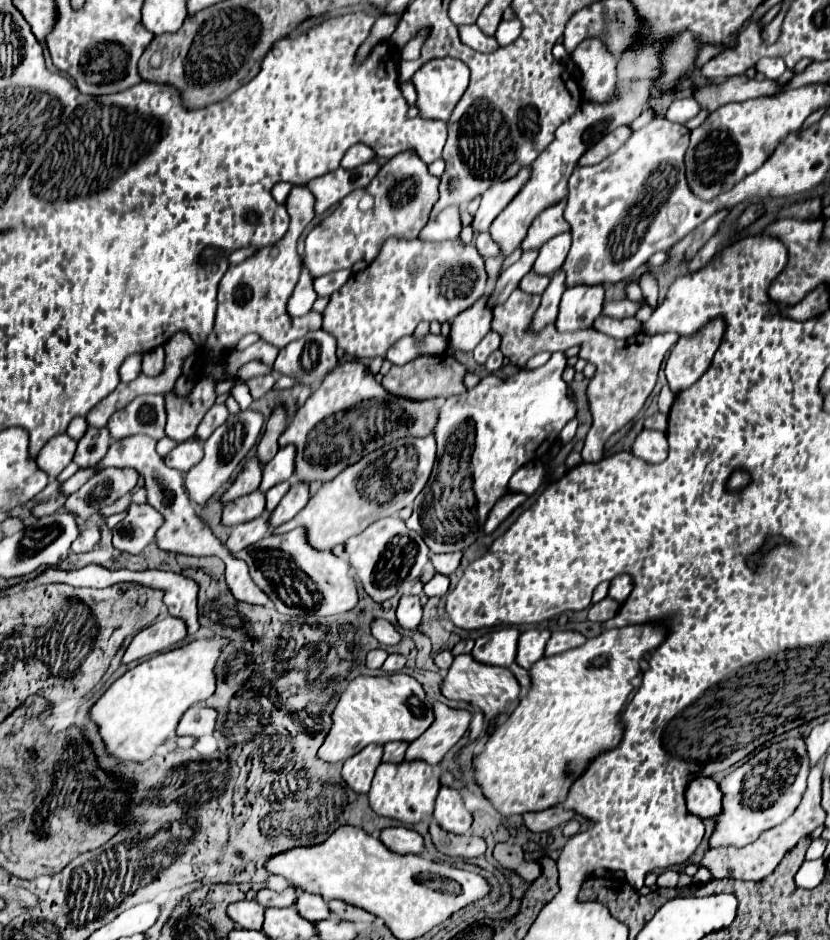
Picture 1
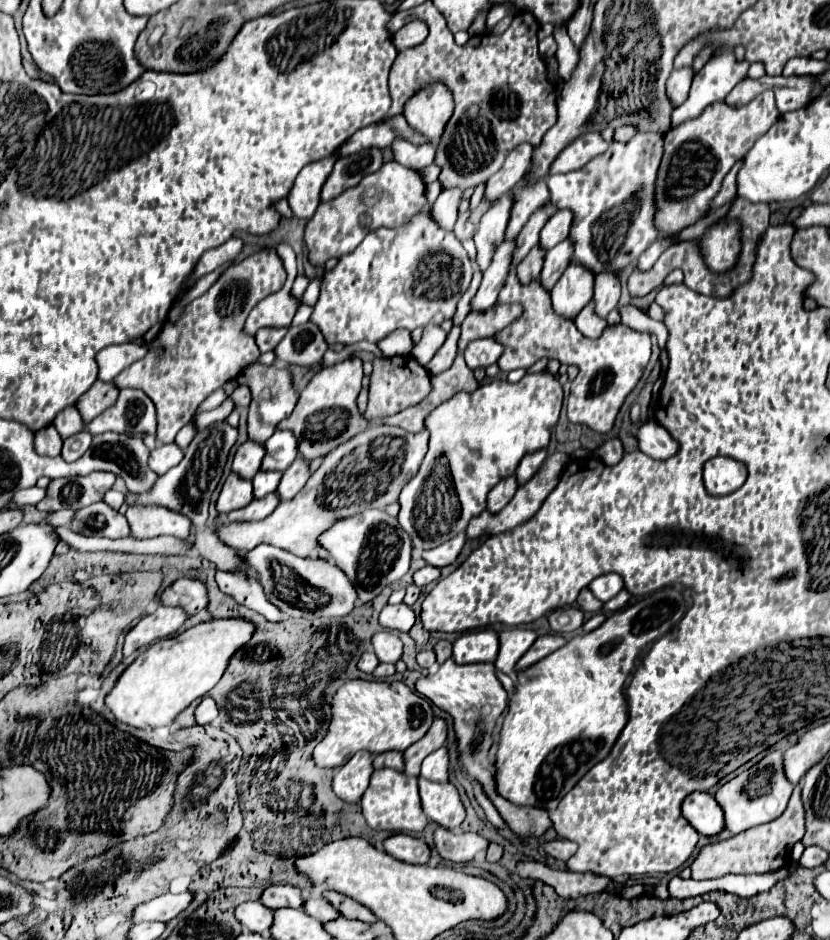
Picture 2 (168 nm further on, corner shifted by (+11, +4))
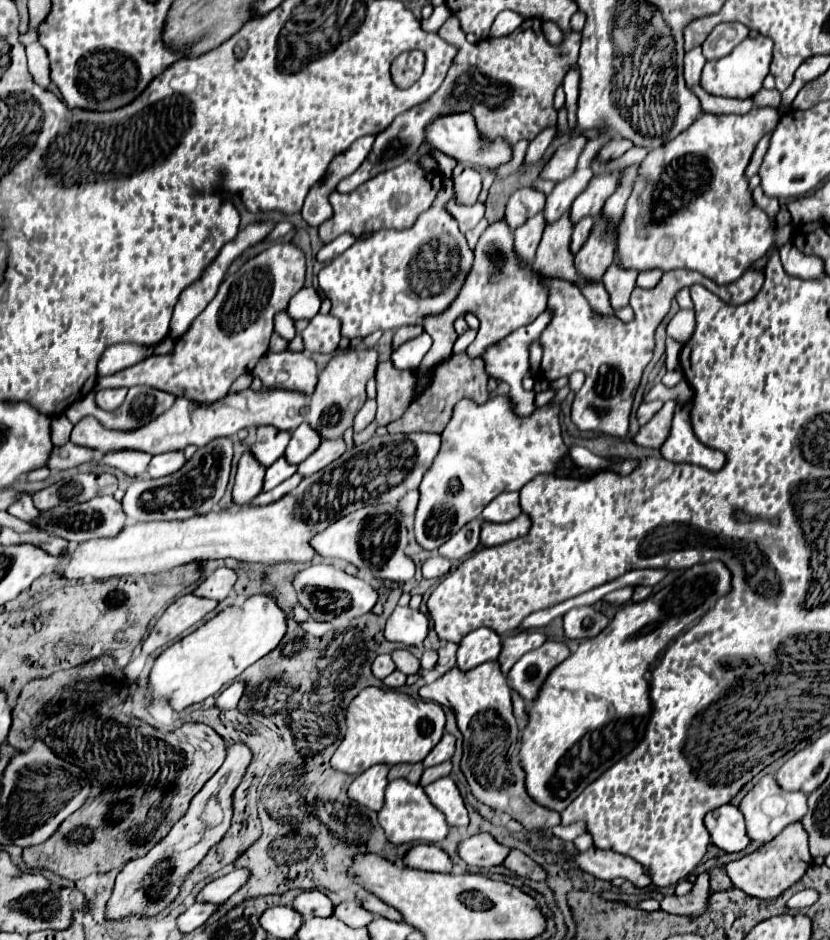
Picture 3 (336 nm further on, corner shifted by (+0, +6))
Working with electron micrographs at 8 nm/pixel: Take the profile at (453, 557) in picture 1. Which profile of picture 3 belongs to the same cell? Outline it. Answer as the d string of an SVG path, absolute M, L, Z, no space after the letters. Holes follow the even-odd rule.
M473 519L459 533L455 533L445 545L441 545L437 549L439 555L443 555L451 561L459 561L459 559L467 557L479 545L479 531L481 531L481 519Z

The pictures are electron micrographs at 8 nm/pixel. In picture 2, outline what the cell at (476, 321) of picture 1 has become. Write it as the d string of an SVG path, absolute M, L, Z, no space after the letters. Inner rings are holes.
M504 241L496 253L494 253L494 259L490 263L490 267L484 271L484 277L482 277L482 283L480 283L480 289L476 293L476 297L472 299L472 309L488 309L496 303L498 299L498 293L510 273L510 267L512 267L512 255L514 255L514 249L516 249L516 241Z

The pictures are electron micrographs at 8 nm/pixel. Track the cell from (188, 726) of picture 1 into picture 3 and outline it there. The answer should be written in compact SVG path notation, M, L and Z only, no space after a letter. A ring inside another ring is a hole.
M233 681L233 683L217 697L215 707L219 707L219 709L235 709L241 695L243 695L243 683Z

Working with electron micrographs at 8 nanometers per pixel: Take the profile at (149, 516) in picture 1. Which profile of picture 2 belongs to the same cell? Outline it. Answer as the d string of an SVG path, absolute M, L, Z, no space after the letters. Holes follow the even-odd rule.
M104 501L78 509L70 523L70 529L86 537L94 535L94 537L108 537L108 539L120 539L130 533L126 517L114 511Z

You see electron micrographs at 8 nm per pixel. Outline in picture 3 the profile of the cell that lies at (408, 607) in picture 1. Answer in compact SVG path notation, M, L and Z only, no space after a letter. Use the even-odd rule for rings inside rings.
M395 607L391 617L387 619L385 637L403 645L421 645L427 635L429 621L419 609L411 607Z

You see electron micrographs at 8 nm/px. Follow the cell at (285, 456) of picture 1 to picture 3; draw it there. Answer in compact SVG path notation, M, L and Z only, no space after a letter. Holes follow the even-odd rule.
M301 423L295 431L291 431L291 441L285 451L285 459L291 465L299 465L305 461L321 443L321 437L317 431L313 431L307 423Z

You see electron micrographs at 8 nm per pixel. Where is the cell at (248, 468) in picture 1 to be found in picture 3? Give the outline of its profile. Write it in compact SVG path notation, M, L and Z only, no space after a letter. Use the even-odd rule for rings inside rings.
M263 425L257 429L255 443L249 445L249 451L253 453L253 457L259 463L269 467L285 453L289 439L291 439L289 431L281 431L281 429L275 429L271 425Z

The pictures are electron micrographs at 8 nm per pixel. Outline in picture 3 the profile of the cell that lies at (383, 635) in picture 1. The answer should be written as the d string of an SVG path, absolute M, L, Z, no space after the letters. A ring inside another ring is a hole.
M395 649L395 651L391 653L391 659L395 661L397 669L403 671L405 675L419 673L419 659L415 659L409 649Z

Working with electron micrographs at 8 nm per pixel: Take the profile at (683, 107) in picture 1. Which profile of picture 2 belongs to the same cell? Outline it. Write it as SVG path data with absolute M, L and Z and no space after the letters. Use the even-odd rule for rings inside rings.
M682 67L682 69L674 69L672 71L672 75L668 79L668 97L672 97L672 103L676 107L680 103L684 103L684 99L688 97L692 77L694 77L692 67Z

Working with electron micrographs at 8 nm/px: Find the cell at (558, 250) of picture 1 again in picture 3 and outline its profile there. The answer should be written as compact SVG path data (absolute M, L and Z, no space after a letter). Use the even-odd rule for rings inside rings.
M605 173L605 175L593 177L593 181L591 181L591 183L587 185L587 189L575 199L575 203L573 203L571 211L569 211L571 223L575 225L579 219L583 219L583 217L587 217L587 215L599 219L603 201L615 191L615 185L617 185L617 173Z

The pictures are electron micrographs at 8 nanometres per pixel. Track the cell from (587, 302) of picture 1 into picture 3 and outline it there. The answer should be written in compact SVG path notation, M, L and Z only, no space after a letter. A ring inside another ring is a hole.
M599 219L595 223L587 243L575 255L575 269L577 269L579 279L601 281L603 273L613 263L613 251L615 251L615 245L605 235L605 221Z

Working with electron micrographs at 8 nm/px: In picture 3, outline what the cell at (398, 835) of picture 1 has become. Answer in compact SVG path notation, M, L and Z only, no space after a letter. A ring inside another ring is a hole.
M415 845L407 851L403 857L403 863L413 869L423 869L423 871L437 871L437 873L449 873L451 871L451 861L449 855L437 847L437 845Z

